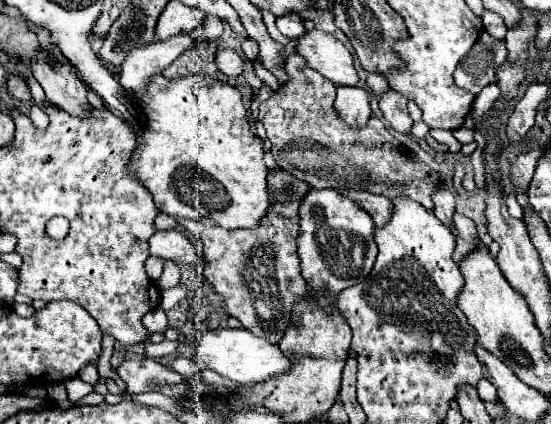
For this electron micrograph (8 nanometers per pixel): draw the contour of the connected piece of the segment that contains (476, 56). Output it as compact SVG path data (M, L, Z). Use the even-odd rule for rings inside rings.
M477 41L455 69L455 85L473 95L479 95L479 91L493 81L495 81L495 57L485 43Z

